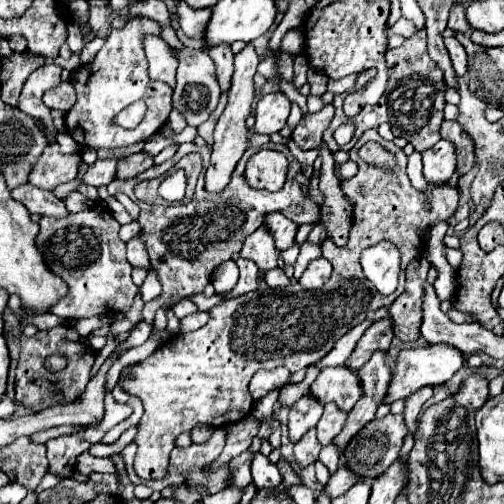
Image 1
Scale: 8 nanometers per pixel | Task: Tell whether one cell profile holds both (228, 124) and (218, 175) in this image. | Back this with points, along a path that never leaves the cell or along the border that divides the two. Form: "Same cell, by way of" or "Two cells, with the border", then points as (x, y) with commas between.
Same cell, by way of (227, 145)

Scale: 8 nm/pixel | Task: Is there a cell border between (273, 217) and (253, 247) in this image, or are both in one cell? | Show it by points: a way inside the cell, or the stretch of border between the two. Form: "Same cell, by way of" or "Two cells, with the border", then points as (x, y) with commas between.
Two cells, with the border (264, 226), (267, 228), (267, 231), (269, 231), (269, 233), (274, 237), (275, 247), (280, 252)

